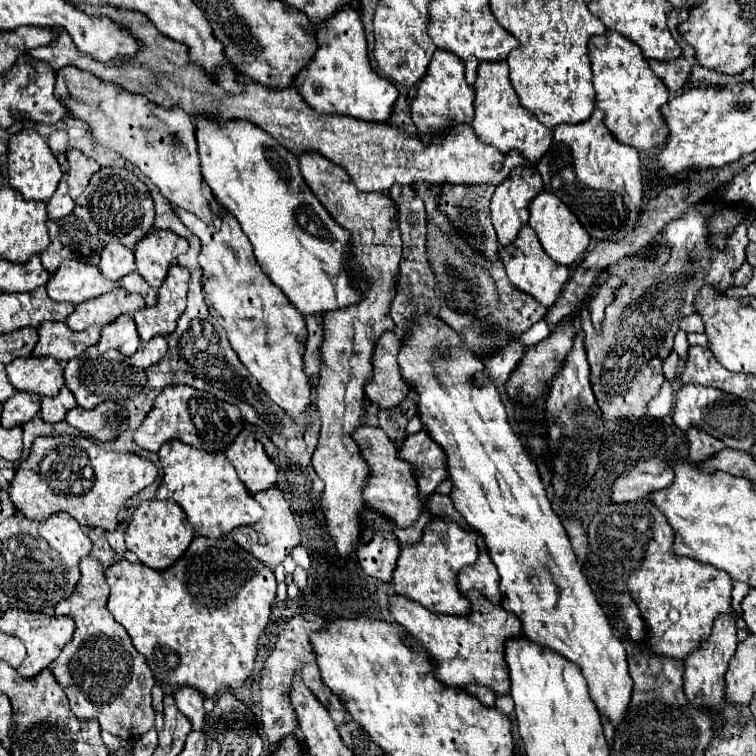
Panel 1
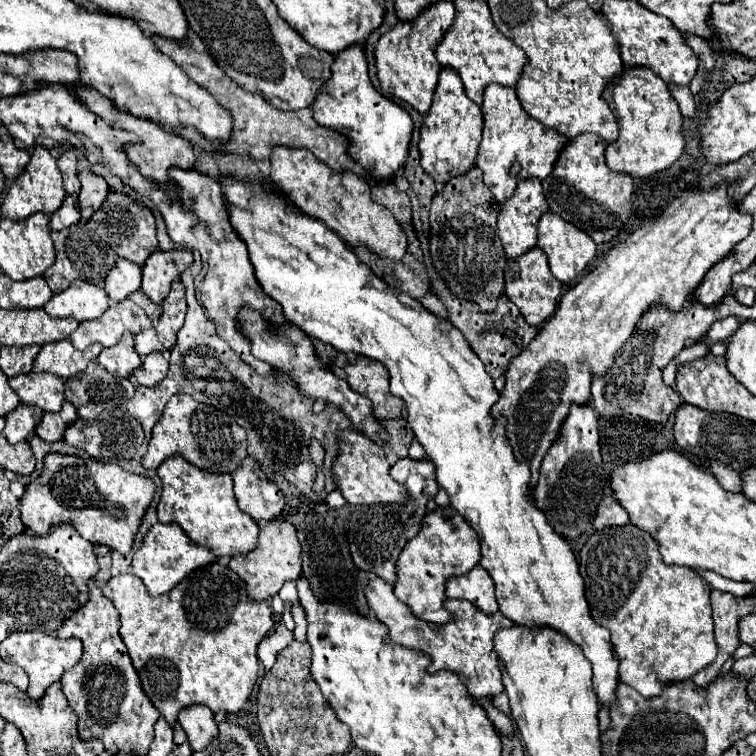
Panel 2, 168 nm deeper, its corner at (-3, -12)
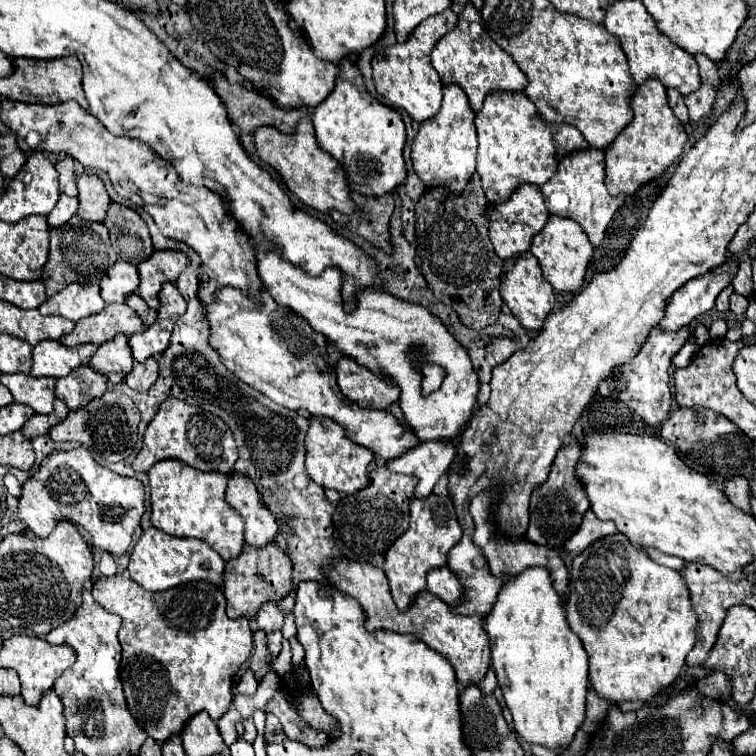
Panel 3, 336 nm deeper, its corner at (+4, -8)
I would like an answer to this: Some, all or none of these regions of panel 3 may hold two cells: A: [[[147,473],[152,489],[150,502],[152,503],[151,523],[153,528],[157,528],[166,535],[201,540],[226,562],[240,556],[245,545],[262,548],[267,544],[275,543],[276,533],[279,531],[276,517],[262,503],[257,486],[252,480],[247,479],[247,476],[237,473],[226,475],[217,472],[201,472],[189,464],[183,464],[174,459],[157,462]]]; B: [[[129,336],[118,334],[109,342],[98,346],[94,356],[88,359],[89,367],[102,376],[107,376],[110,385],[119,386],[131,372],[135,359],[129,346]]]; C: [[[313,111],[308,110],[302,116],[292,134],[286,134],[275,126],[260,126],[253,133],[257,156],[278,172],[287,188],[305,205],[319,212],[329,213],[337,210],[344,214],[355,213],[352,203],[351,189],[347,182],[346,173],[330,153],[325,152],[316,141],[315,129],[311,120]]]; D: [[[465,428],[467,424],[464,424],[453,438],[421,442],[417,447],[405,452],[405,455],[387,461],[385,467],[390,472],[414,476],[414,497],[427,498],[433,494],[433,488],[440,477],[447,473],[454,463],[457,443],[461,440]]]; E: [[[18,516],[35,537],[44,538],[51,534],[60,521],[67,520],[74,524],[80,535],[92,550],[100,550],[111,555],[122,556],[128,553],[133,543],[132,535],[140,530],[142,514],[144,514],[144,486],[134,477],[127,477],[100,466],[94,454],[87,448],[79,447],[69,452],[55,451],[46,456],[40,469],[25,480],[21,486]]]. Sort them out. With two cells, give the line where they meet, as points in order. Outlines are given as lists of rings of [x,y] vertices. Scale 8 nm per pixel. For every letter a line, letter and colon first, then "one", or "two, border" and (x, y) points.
A: two, border (228, 475), (224, 496), (227, 503), (242, 519), (244, 524), (242, 535), (245, 544)
B: one
C: one
D: one
E: one

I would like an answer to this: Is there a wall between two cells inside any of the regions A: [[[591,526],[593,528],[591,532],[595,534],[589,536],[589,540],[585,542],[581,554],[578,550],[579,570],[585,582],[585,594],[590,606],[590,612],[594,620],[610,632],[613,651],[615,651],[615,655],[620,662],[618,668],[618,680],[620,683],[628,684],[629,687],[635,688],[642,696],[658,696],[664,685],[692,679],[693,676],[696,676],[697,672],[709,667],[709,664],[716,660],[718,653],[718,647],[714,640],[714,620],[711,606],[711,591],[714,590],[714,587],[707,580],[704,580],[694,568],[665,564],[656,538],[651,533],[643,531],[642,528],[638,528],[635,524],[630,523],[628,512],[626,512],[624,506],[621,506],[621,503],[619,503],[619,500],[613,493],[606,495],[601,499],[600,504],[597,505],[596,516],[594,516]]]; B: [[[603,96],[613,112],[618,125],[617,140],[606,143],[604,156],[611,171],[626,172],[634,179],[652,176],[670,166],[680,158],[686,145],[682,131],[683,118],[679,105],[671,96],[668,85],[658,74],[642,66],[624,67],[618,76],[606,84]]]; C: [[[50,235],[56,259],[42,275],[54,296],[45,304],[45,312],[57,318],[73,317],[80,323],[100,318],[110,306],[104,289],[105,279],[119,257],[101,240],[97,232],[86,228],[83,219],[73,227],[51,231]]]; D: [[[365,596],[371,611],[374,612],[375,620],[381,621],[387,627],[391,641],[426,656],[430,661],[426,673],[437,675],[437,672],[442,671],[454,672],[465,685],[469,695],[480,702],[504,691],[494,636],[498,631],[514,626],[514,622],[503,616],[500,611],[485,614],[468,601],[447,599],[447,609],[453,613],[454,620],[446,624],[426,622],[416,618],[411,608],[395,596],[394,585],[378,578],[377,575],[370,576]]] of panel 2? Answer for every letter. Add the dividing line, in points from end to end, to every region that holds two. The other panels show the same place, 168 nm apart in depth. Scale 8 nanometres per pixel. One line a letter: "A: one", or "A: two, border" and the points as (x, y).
A: two, border (629, 523), (607, 525), (593, 530)
B: one
C: two, border (103, 287), (91, 281), (77, 278), (62, 291), (54, 295)
D: one

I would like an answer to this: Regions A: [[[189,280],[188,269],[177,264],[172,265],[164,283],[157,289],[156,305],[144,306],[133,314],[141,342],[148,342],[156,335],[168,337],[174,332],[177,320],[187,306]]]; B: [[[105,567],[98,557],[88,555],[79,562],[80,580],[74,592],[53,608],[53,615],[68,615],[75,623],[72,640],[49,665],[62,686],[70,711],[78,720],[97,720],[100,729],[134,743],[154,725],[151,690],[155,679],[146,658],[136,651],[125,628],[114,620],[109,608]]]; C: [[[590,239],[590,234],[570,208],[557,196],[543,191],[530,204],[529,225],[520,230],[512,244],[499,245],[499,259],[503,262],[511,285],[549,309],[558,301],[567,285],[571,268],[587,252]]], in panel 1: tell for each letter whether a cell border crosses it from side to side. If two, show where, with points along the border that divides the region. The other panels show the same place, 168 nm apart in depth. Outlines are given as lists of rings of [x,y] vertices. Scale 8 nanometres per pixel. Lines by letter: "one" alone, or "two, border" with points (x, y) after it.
A: one
B: one
C: two, border (530, 225), (537, 235), (541, 247), (555, 261), (566, 265), (570, 269)

